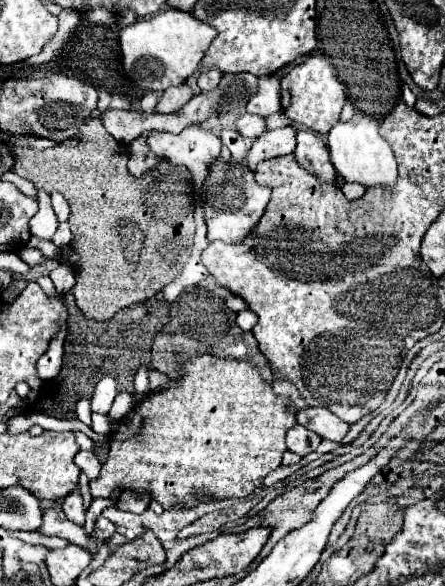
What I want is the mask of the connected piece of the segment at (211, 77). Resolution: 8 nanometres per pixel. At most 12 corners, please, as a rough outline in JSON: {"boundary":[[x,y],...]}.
{"boundary":[[217,67],[199,73],[201,91],[215,89],[221,75]]}

